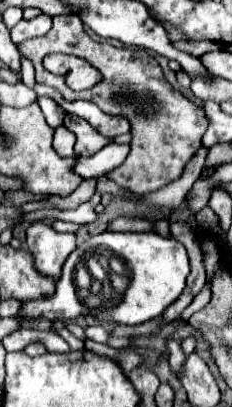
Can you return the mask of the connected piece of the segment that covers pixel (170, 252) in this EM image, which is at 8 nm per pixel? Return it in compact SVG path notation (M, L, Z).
M105 231L91 237L99 247L107 247L115 255L125 255L125 263L131 271L131 283L121 299L121 303L103 321L113 321L121 325L139 325L149 319L159 317L185 289L185 279L189 275L189 259L185 247L175 241L161 237L157 233L115 233Z

